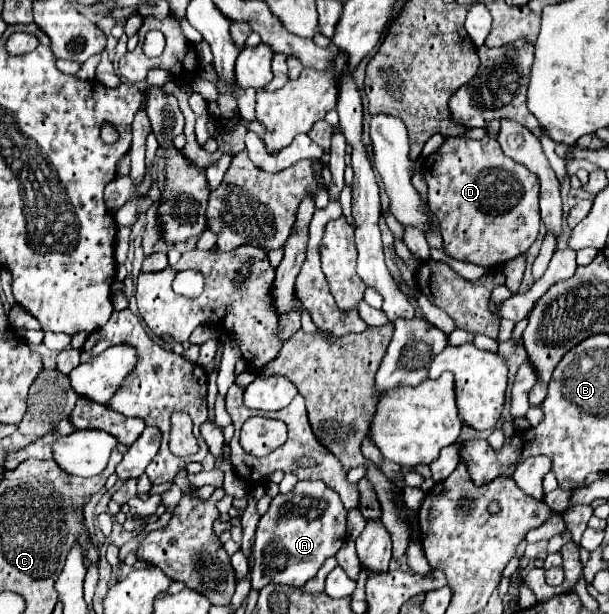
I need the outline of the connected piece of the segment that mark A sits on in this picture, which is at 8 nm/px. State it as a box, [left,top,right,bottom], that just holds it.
[251,481,347,591]

